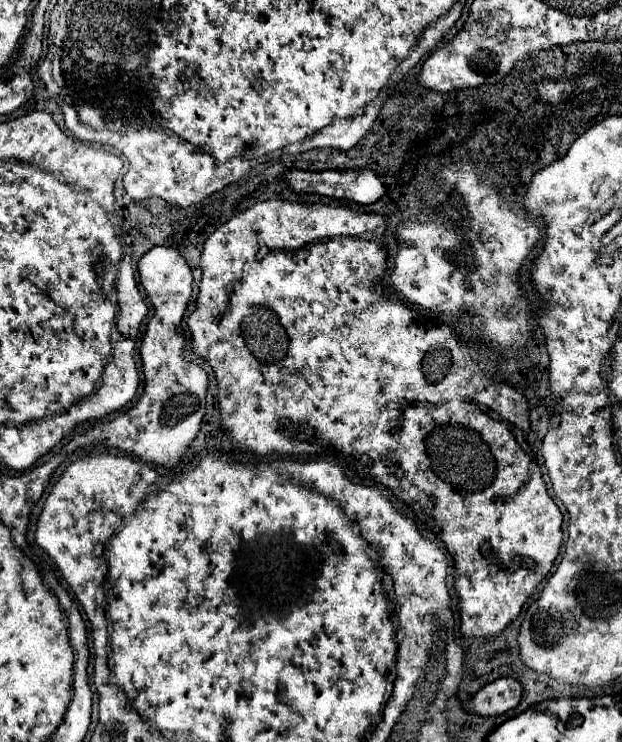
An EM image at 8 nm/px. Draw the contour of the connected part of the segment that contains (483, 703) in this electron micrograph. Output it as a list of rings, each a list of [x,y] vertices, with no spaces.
[[[501,678],[471,696],[471,700],[465,702],[465,708],[477,716],[501,716],[519,704],[521,690],[523,688],[517,680]]]

